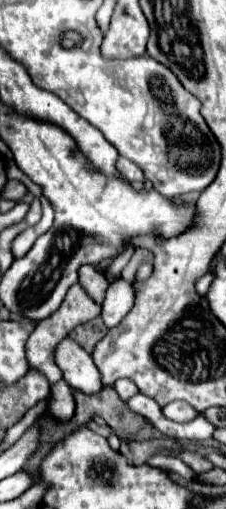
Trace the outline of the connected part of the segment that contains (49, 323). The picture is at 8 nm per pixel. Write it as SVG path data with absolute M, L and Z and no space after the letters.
M75 283L75 285L67 291L65 301L61 303L61 307L59 307L49 319L39 321L37 327L35 327L35 331L33 331L31 337L27 339L25 353L27 353L29 369L33 369L33 371L41 371L41 373L47 377L47 381L49 381L51 385L57 383L57 381L61 381L61 377L63 377L63 375L61 375L61 369L57 367L57 363L55 363L55 359L53 359L53 351L55 351L57 343L59 343L59 341L61 341L71 329L75 329L75 327L81 325L81 323L91 321L91 319L97 317L99 313L101 313L101 305L93 303L93 301L87 297L87 293L83 291L83 287L81 287L79 283Z

